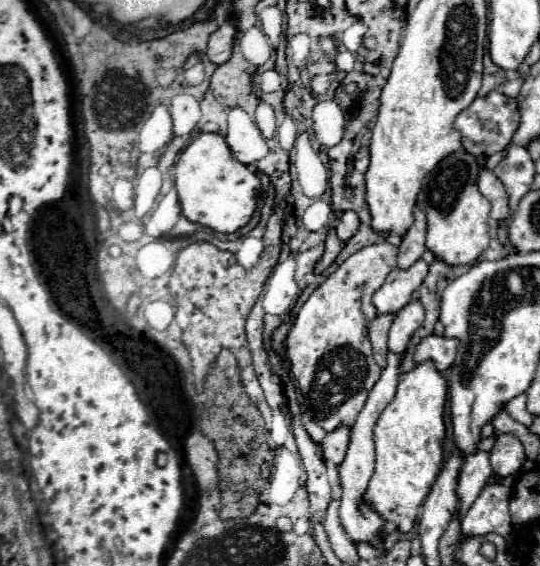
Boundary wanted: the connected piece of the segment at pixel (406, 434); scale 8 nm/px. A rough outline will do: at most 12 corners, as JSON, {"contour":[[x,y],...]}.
{"contour":[[402,374],[366,498],[400,532],[440,474],[448,382]]}

